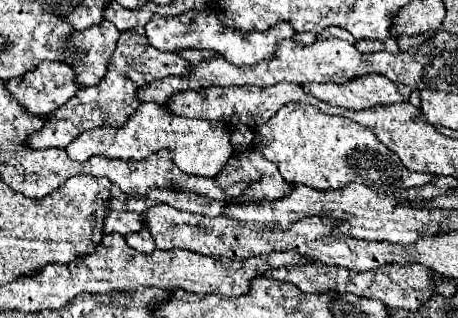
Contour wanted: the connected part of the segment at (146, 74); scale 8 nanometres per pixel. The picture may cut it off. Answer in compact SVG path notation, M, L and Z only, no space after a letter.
M123 31L117 41L117 49L109 61L107 75L101 79L101 83L93 89L81 87L73 99L69 99L63 107L59 107L55 113L49 115L49 121L41 131L35 131L27 139L27 147L35 149L67 147L83 131L91 131L95 127L123 127L123 123L127 123L131 113L135 113L135 109L141 103L141 99L137 99L137 89L169 75L183 77L189 73L191 67L179 55L159 51L147 43L147 37Z

